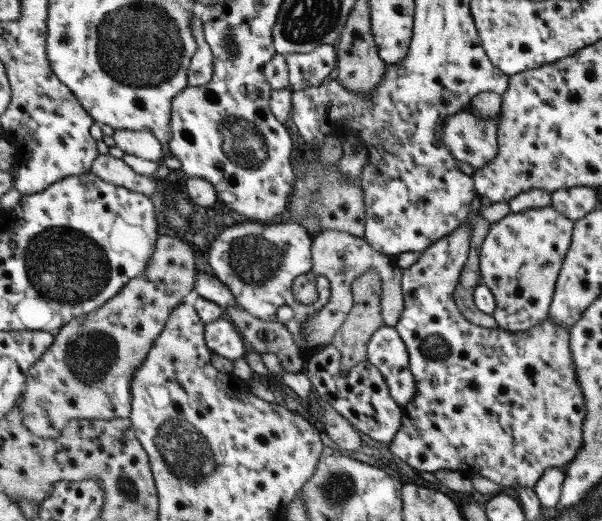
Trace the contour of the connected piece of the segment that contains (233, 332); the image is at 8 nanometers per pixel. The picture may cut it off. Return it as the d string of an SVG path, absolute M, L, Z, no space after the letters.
M226 316L206 325L205 339L213 353L231 361L245 358L249 349L243 333Z

